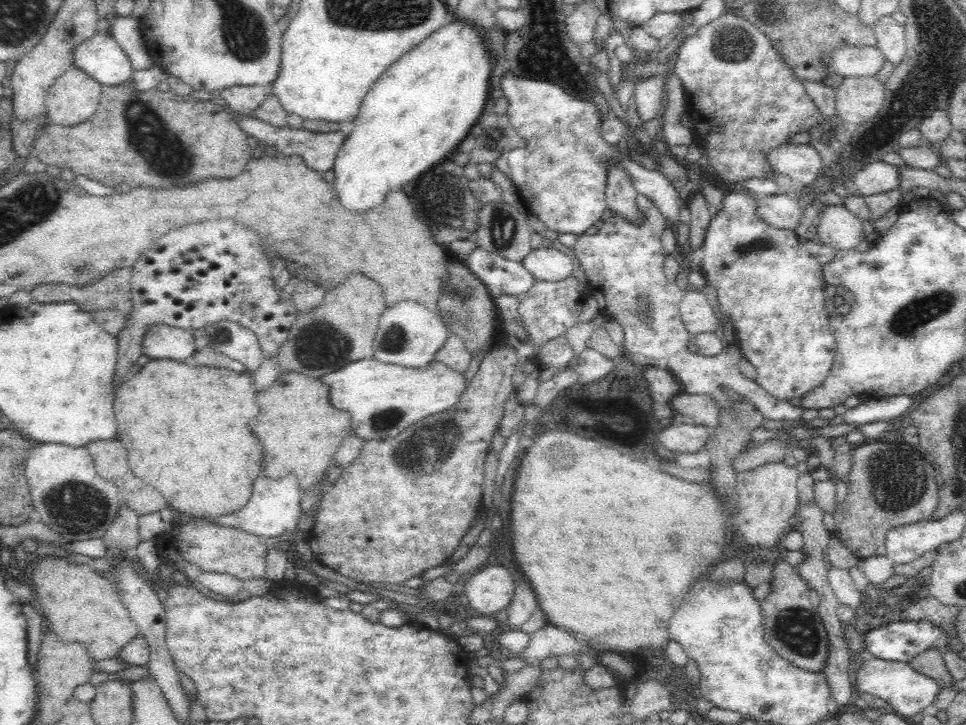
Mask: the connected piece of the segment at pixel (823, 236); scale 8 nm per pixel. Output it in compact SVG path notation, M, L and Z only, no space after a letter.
M843 205L827 206L816 225L821 242L835 247L836 251L856 250L865 238L863 223Z

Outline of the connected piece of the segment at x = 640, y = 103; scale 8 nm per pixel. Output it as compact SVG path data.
M664 74L638 80L635 89L635 104L643 122L660 118L665 108L663 96Z

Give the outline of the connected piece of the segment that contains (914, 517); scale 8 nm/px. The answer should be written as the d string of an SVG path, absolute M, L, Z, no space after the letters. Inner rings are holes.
M866 441L853 447L851 462L847 495L832 514L835 520L832 534L859 560L870 556L886 556L885 538L890 529L921 520L927 521L936 510L939 503L938 471L919 447L907 442Z

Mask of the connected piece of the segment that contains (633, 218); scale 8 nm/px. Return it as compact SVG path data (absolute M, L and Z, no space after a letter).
M612 163L607 168L606 184L607 208L613 211L616 217L622 217L636 225L643 225L646 217L636 205L638 192L620 163Z

